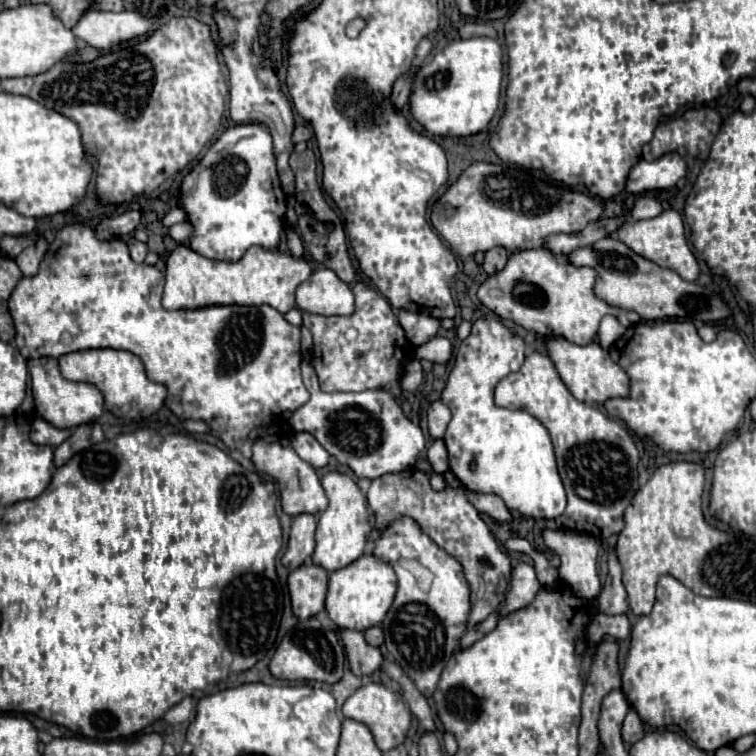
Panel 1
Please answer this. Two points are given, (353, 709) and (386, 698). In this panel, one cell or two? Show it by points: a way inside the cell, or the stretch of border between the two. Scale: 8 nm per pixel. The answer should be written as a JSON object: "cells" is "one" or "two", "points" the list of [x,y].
{"cells":"one","points":[[364,690],[386,696]]}

